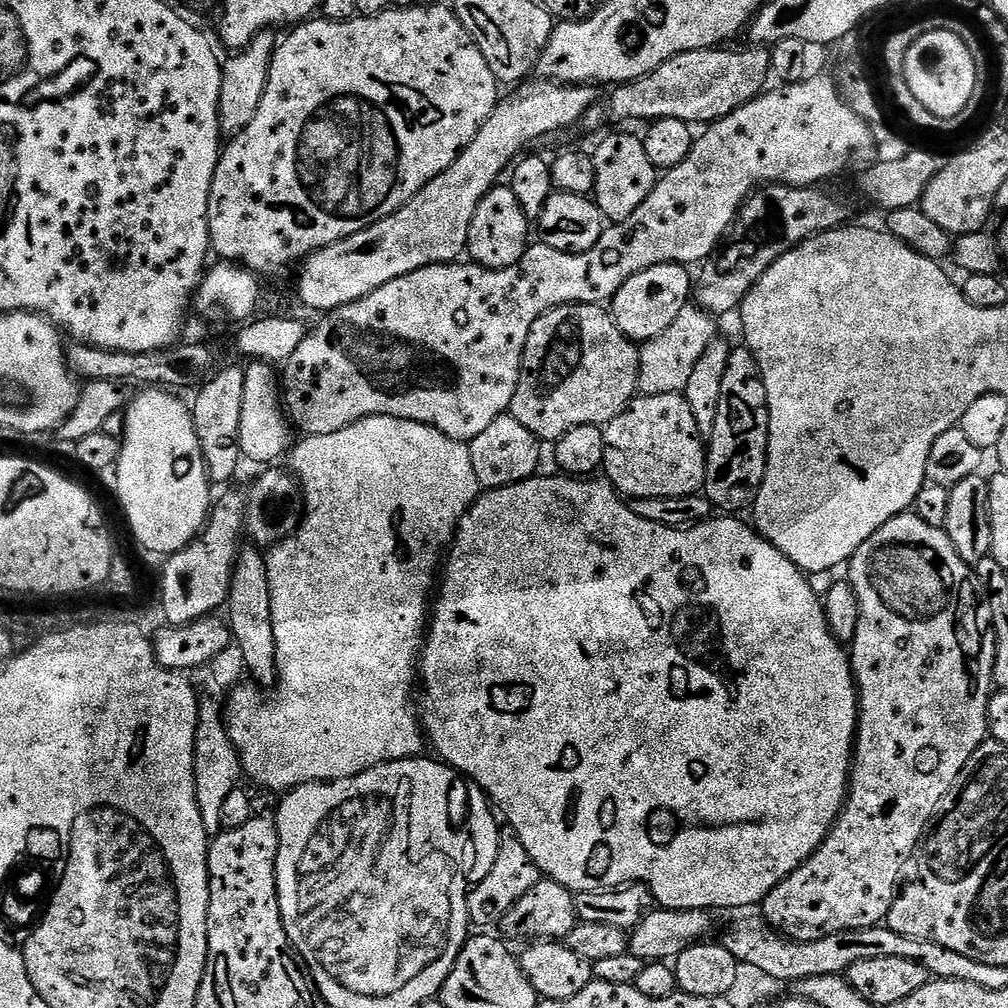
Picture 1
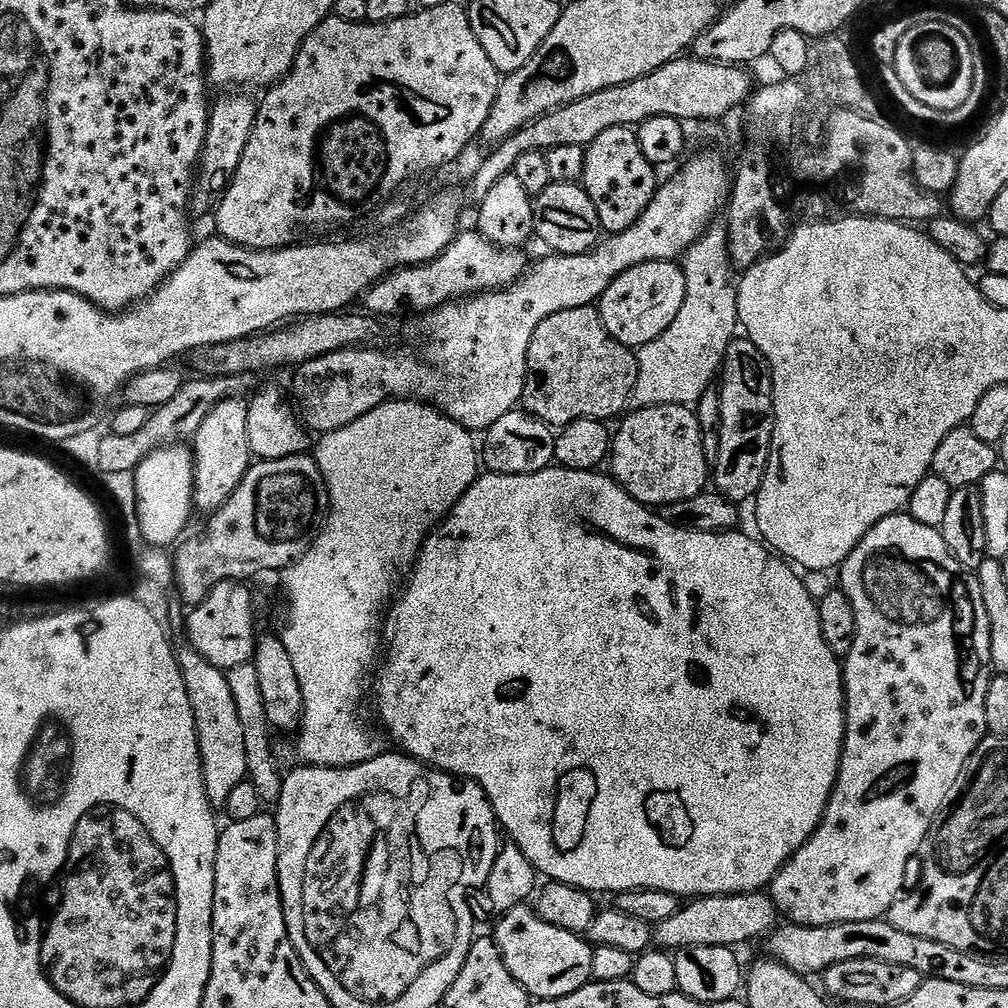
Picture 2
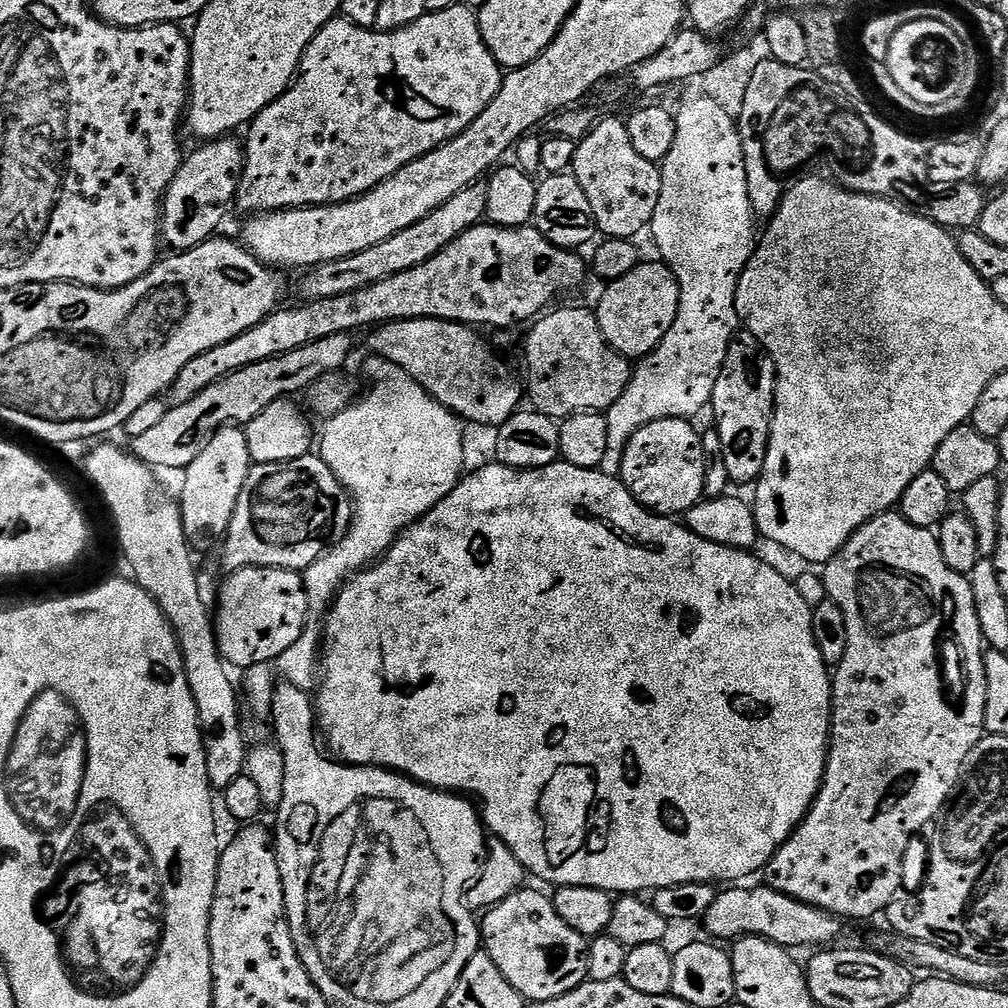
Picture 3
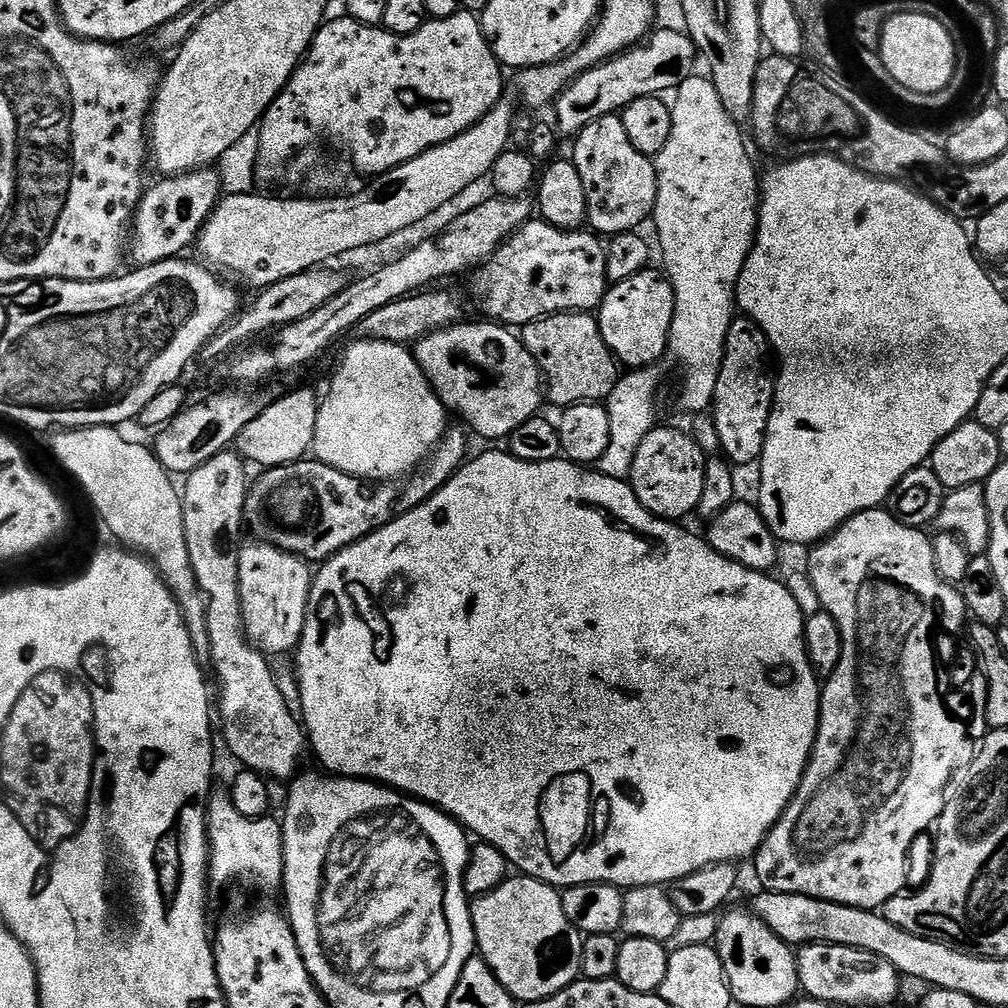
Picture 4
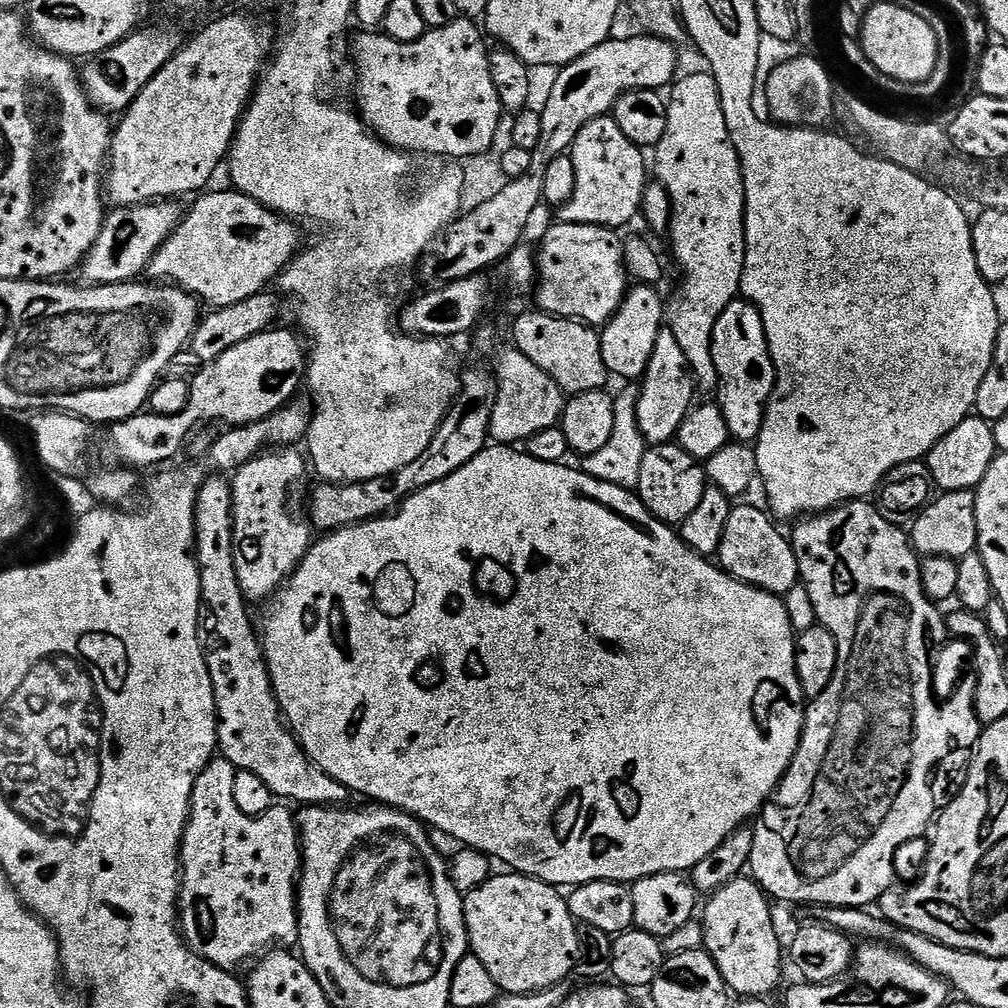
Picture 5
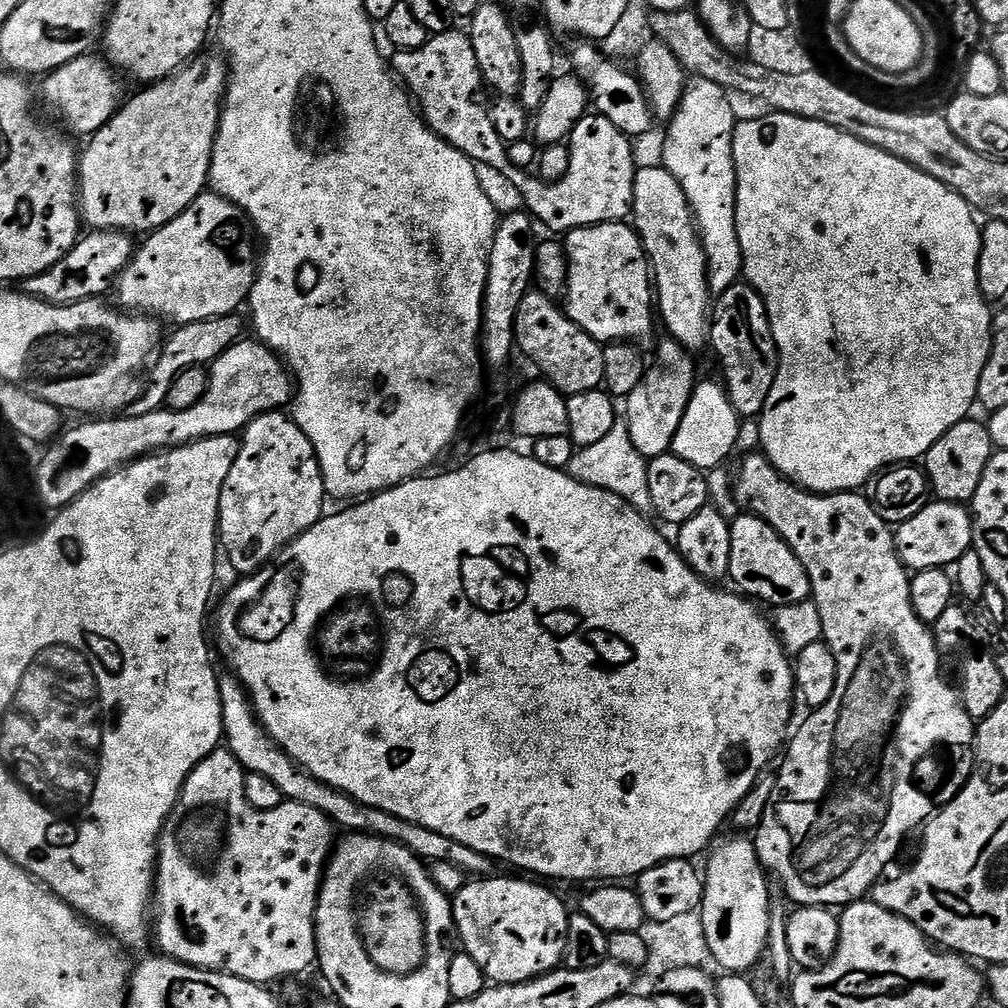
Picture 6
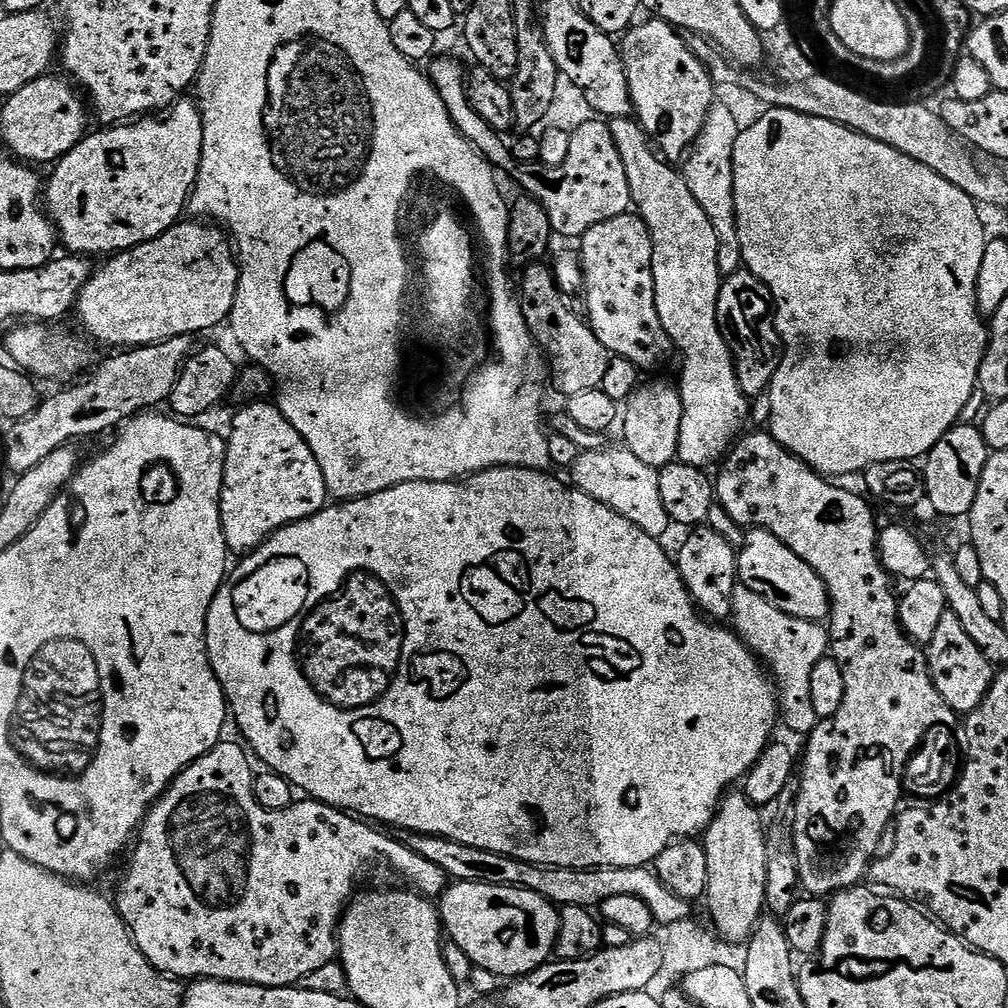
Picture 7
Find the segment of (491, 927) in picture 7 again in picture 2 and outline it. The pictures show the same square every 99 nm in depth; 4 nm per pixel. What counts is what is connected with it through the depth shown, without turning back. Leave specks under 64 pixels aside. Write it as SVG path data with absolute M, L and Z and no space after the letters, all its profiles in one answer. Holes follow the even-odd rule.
M521 906L499 917L497 924L500 925L494 931L494 939L506 962L506 970L514 974L516 981L536 1002L566 998L566 994L582 990L582 986L592 980L593 945L583 935L562 930L542 919L539 911L530 909Z

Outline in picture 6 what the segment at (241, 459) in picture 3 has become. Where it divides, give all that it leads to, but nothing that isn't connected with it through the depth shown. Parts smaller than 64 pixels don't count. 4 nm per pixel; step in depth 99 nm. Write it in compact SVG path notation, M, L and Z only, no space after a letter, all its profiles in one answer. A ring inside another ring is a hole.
M235 675L220 676L220 697L222 698L222 722L224 723L224 739L228 751L238 758L245 773L263 774L270 778L278 790L282 790L285 801L293 800L306 806L314 806L314 810L322 810L332 819L333 824L352 834L366 836L381 836L387 840L398 842L406 846L416 856L425 862L454 862L472 878L492 878L497 875L497 861L482 854L478 850L470 850L470 846L462 846L462 842L454 842L446 838L446 834L438 834L438 830L426 830L426 826L418 826L414 822L406 822L406 818L398 818L398 814L386 814L386 810L371 808L345 796L337 788L323 784L309 772L301 770L296 761L283 752L280 747L268 737L268 731L260 724L256 711L252 708L252 701L248 699L248 691Z

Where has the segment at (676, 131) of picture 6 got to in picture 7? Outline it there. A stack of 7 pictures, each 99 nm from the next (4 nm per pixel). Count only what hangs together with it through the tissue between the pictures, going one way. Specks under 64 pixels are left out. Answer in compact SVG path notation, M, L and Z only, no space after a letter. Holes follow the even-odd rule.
M721 102L714 103L687 157L688 165L682 168L683 178L690 186L690 194L698 198L698 206L706 210L714 226L714 234L718 234L718 266L721 277L733 276L735 272L741 271L744 262L738 242L736 207L734 206L734 162L732 161L734 142L738 142L741 131L742 124L736 121L735 114Z

